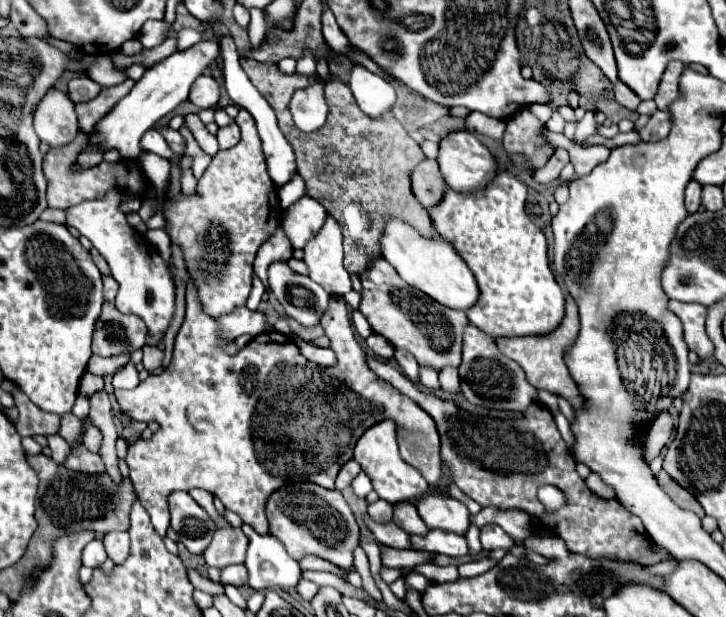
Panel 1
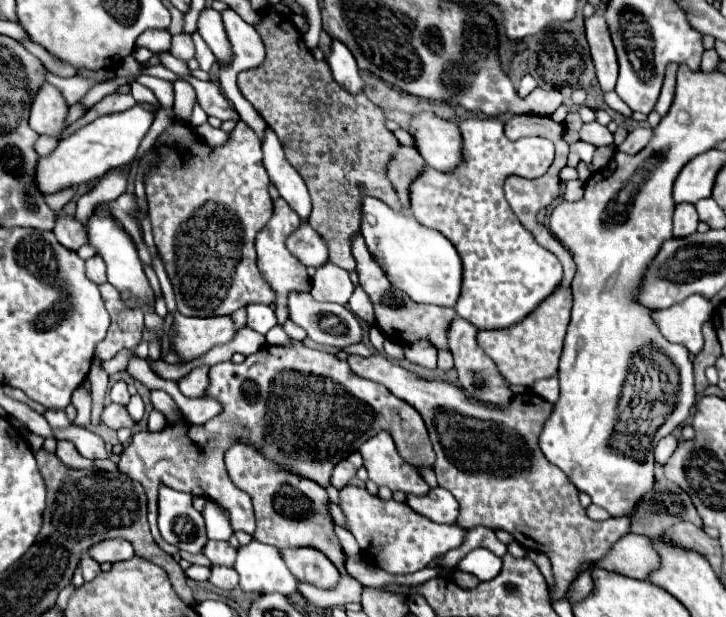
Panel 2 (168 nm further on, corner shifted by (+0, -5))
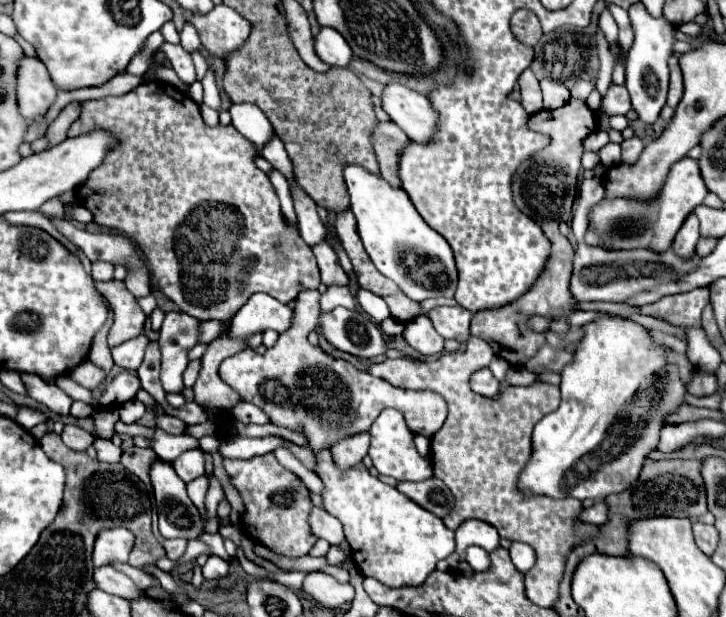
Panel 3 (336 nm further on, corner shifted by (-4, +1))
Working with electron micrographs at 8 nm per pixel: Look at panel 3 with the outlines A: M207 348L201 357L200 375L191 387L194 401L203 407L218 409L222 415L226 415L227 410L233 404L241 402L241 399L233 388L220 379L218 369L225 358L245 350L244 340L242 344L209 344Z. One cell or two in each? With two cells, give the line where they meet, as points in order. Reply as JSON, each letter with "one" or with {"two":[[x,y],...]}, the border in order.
{"A":"one"}

